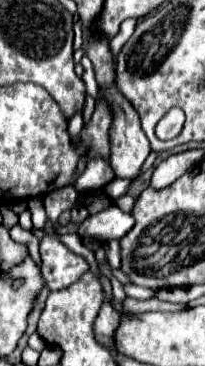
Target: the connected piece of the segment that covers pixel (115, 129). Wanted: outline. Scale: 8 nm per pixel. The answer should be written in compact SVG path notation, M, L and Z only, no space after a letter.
M114 89L114 125L110 127L112 169L116 177L136 179L150 153L148 137L140 127L136 109Z

